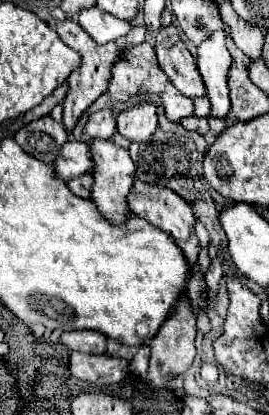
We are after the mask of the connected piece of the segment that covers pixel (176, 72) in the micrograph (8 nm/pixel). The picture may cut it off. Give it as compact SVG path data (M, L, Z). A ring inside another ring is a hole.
M167 26L159 30L155 52L159 58L159 68L167 72L167 78L181 94L189 98L205 96L203 78L197 72L197 64L175 26Z

